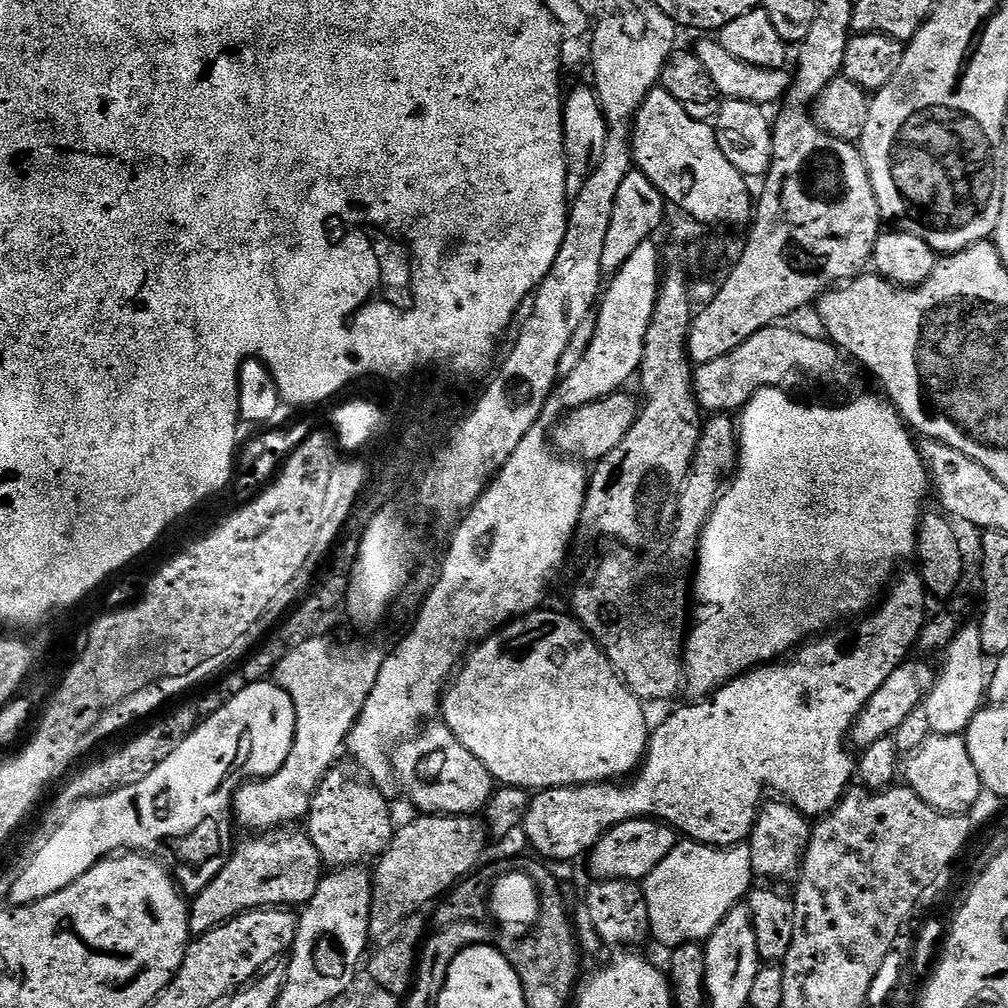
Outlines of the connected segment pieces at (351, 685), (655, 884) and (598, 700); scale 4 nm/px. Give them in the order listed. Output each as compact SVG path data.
M317 634L302 643L297 649L290 650L281 660L275 661L276 676L274 682L294 702L296 711L296 733L290 746L290 754L283 766L273 776L264 780L249 780L236 789L234 797L234 820L237 825L248 830L284 830L305 819L312 805L318 786L324 781L324 775L337 767L336 760L345 751L348 735L356 725L356 719L366 706L366 698L370 698L370 690L374 690L374 682L378 682L378 674L384 665L385 649L363 648L360 644L335 644L332 640L323 640Z
M685 839L677 843L676 848L670 850L670 854L666 854L666 858L662 858L662 862L658 862L655 870L642 881L651 935L654 940L656 936L658 943L668 944L667 946L707 941L708 935L716 929L718 922L722 922L728 911L747 897L753 884L750 850L746 846L737 846L731 850L711 848Z
M544 611L530 612L512 621L511 624L504 625L491 636L484 637L467 653L454 683L442 697L443 723L447 724L448 729L456 735L458 742L462 742L462 746L466 746L466 750L470 750L470 754L474 754L474 758L478 758L478 762L482 762L482 766L490 770L493 781L500 786L543 790L545 788L575 788L578 784L607 784L623 781L639 769L644 763L644 756L648 753L650 723L648 724L647 718L644 717L645 705L628 689L628 685L616 673L616 667L608 660L604 649L584 631L579 620L568 614L563 616L560 612Z

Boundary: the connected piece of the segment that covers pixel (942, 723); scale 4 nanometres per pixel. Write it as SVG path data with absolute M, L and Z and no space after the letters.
M965 627L950 642L943 653L944 669L940 677L935 677L930 691L922 705L926 710L933 733L938 736L959 736L967 732L972 719L980 713L986 704L986 689L990 679L989 669L984 669L986 653L982 646L982 634L979 627Z

